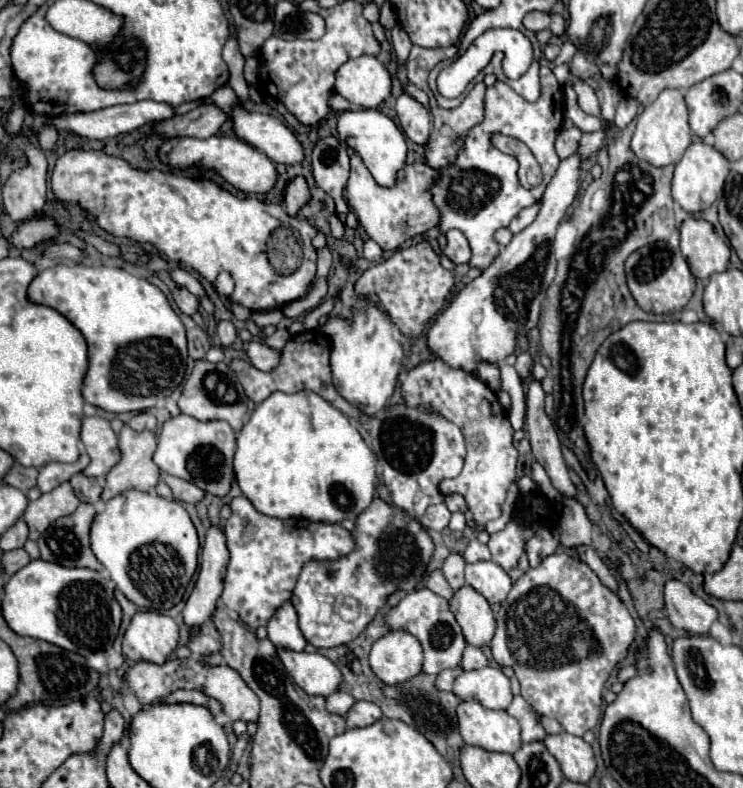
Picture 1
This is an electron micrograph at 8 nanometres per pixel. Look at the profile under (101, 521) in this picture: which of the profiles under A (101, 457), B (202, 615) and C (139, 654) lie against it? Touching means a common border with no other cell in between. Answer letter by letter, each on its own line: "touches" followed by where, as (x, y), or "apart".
A: apart
B: touches (199, 557)
C: touches (151, 609)

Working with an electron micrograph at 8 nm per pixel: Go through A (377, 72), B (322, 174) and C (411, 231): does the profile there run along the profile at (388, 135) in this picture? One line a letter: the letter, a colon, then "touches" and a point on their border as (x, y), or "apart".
A: touches (364, 107)
B: touches (342, 143)
C: touches (373, 175)

